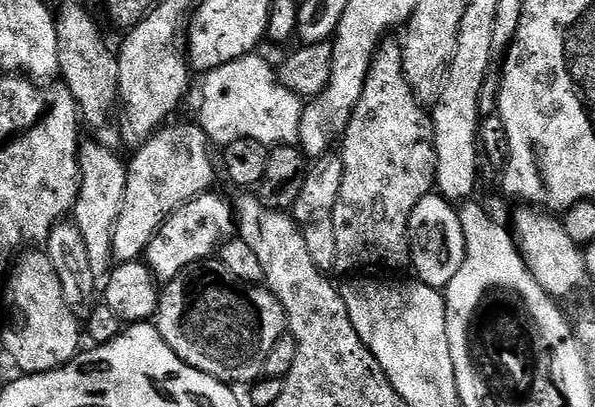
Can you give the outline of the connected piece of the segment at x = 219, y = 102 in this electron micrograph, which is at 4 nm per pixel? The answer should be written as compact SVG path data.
M259 54L245 55L234 61L208 71L204 75L201 106L199 108L198 125L218 147L224 148L236 140L259 140L267 147L276 145L296 145L300 141L303 100L287 88L283 88L277 78L276 69Z

